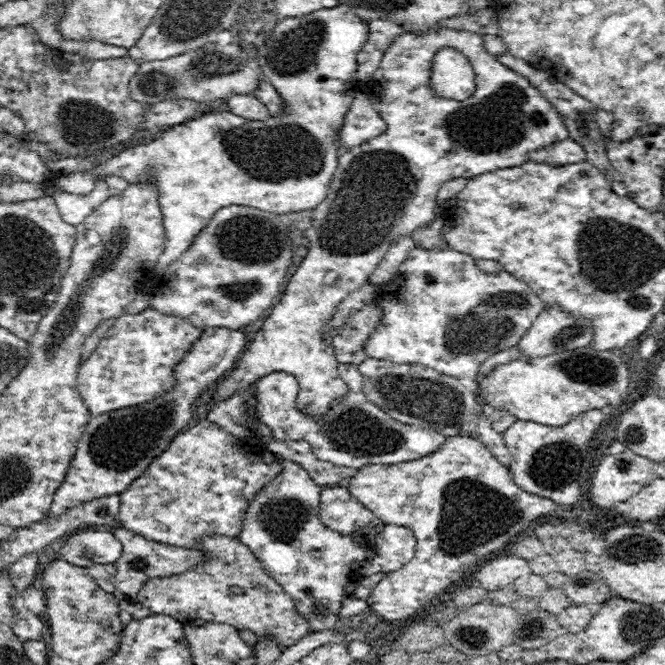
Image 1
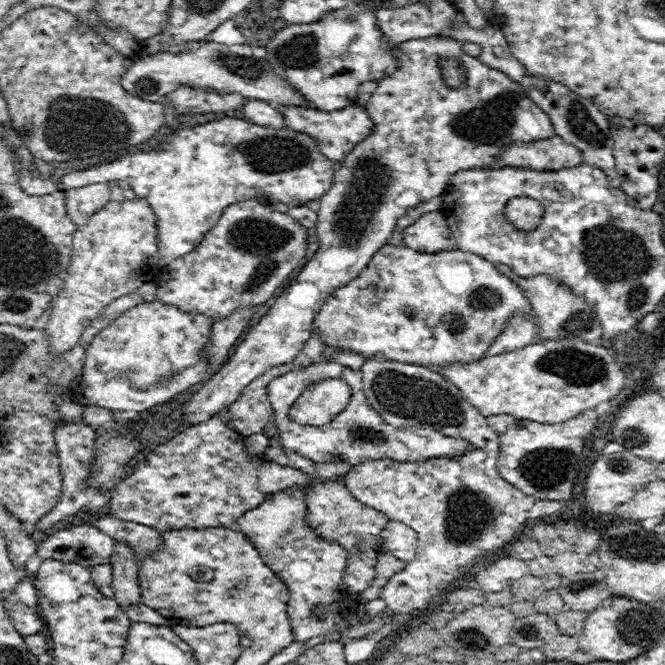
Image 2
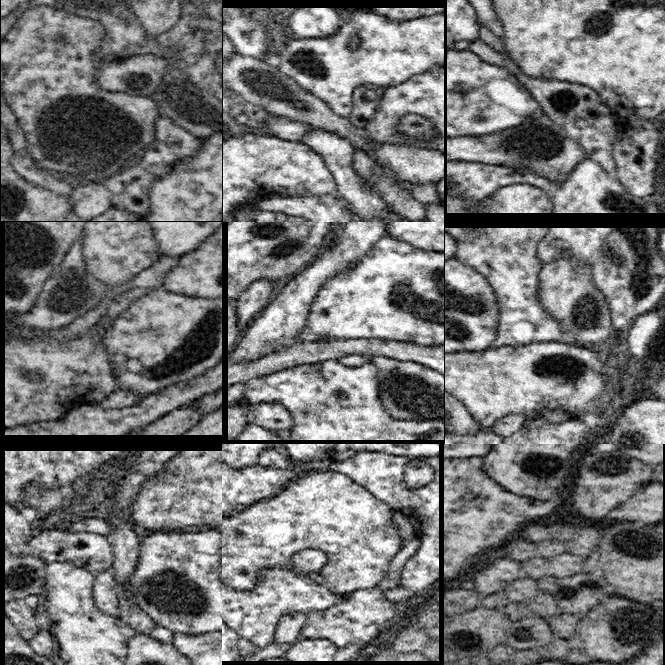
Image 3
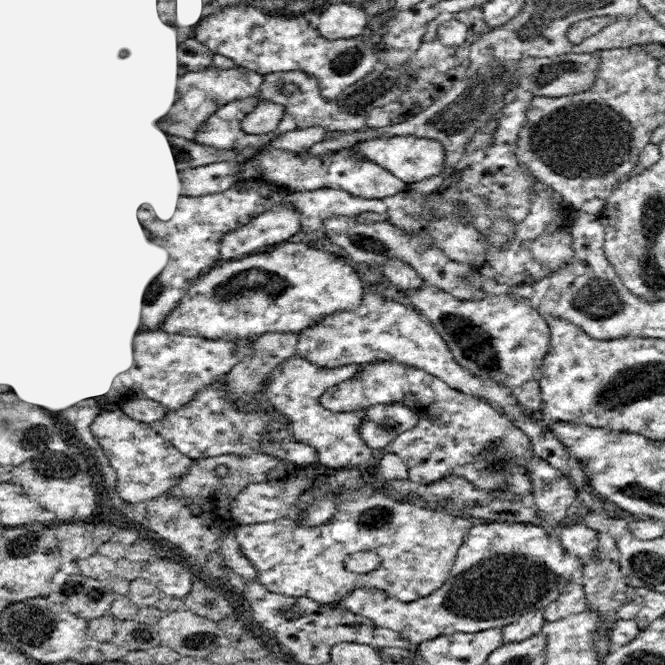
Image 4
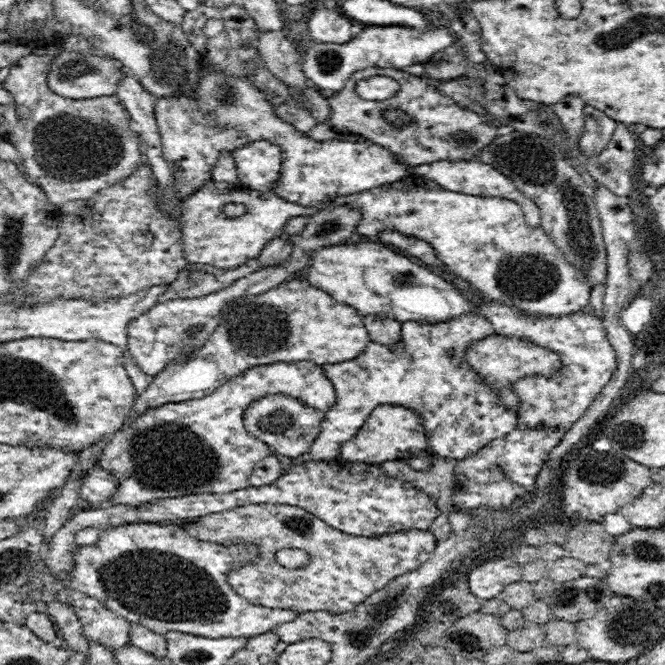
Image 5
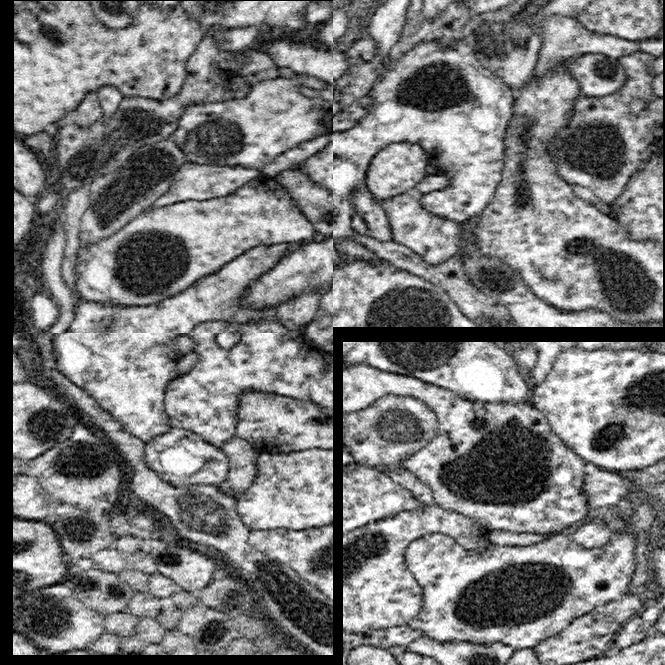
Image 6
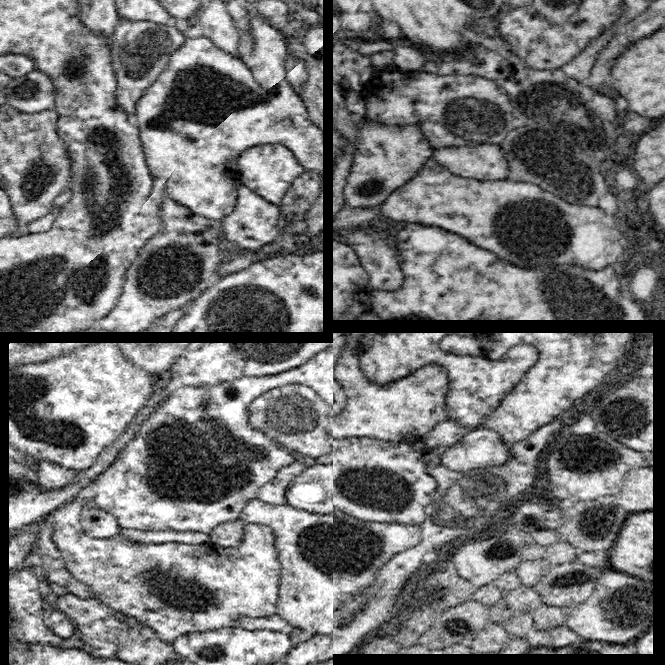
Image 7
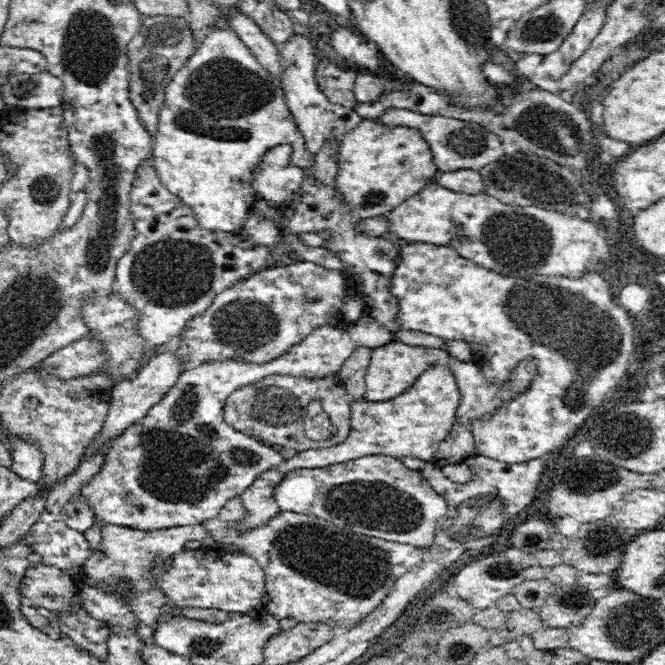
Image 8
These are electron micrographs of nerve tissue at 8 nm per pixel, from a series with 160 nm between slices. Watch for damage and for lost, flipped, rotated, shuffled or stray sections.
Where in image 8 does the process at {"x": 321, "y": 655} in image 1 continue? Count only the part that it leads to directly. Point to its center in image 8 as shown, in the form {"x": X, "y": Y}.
{"x": 289, "y": 646}

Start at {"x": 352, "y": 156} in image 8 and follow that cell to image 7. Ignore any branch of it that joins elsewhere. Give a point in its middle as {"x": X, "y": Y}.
{"x": 386, "y": 157}

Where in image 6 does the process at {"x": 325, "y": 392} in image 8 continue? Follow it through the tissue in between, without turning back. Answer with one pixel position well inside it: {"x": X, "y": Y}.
{"x": 395, "y": 428}

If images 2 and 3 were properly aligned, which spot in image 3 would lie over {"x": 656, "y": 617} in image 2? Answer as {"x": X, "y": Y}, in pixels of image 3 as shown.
{"x": 653, "y": 617}

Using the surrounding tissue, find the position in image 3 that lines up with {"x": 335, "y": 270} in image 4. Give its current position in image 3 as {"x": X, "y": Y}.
{"x": 335, "y": 266}

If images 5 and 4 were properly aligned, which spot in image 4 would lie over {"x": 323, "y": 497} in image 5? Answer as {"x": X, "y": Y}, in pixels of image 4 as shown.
{"x": 341, "y": 497}

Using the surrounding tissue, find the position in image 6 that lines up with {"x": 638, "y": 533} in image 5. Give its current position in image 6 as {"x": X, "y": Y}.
{"x": 38, "y": 523}

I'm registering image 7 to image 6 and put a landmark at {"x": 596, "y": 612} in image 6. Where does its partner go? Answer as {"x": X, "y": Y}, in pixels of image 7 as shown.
{"x": 95, "y": 606}

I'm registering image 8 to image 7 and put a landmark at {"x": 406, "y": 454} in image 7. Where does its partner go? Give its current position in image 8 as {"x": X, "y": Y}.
{"x": 410, "y": 474}

